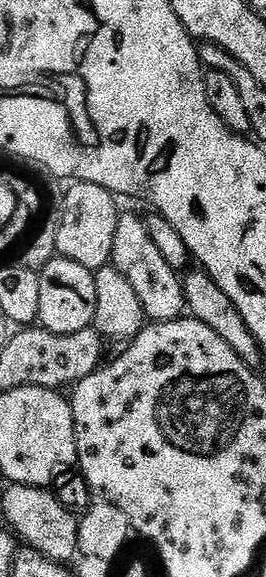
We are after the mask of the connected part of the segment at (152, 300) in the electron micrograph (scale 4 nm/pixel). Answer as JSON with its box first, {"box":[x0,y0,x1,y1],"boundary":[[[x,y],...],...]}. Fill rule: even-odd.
{"box":[112,214,187,323],"boundary":[[[119,214],[116,225],[116,241],[112,241],[112,266],[132,284],[136,297],[140,297],[140,305],[144,305],[147,320],[155,323],[167,323],[173,319],[183,318],[187,314],[186,298],[182,288],[179,272],[173,271],[164,261],[160,249],[148,237],[143,216]]]}

